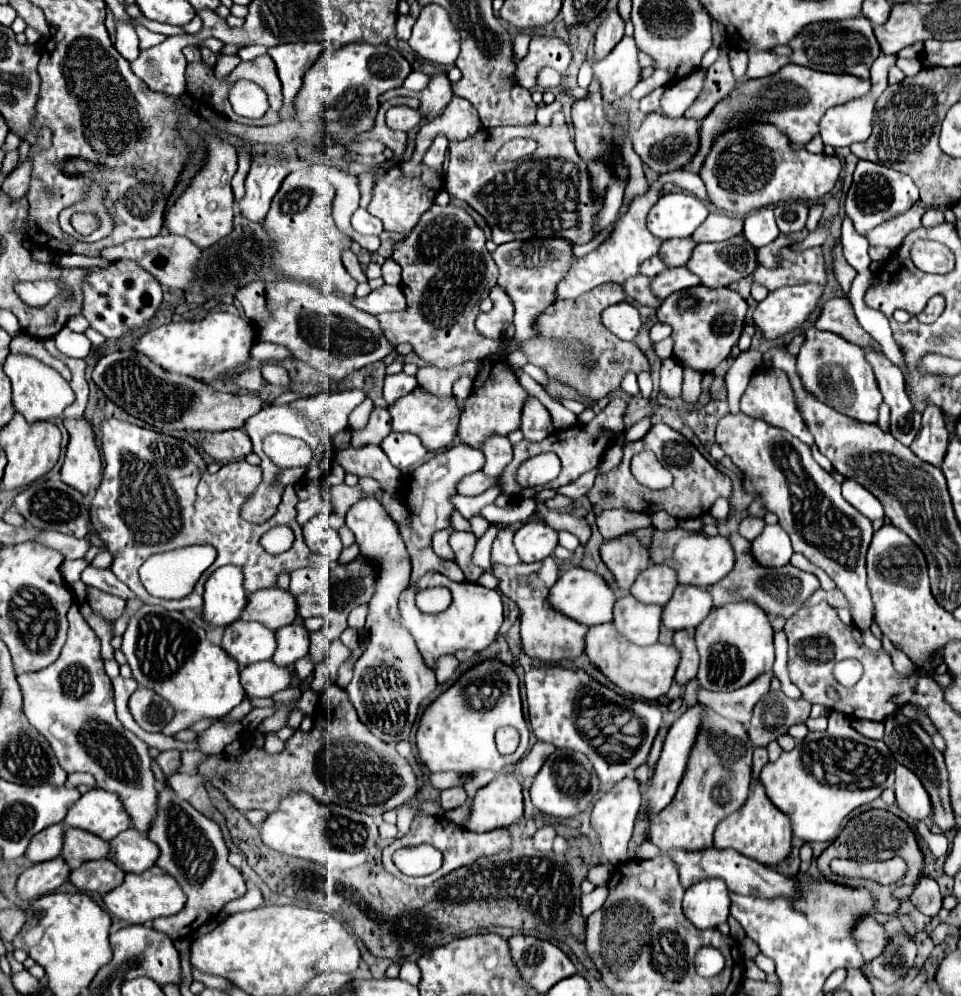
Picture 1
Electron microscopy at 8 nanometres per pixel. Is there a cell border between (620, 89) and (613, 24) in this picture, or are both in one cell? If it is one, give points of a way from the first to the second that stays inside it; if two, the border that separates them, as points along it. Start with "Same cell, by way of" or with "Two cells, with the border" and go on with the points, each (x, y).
Two cells, with the border (596, 60), (606, 57), (624, 36)

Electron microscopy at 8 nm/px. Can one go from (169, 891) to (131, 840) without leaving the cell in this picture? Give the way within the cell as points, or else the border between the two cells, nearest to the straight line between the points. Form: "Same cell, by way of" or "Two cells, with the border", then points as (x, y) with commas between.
Two cells, with the border (126, 874), (141, 874), (145, 871), (148, 871), (151, 867), (155, 866)

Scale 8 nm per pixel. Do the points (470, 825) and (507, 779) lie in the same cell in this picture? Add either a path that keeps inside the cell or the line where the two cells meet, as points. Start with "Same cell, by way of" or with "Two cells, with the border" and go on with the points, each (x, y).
Same cell, by way of (490, 802)

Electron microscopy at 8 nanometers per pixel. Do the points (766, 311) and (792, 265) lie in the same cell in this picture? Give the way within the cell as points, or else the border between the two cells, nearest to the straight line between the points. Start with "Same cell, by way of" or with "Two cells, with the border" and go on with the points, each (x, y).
Two cells, with the border (770, 292), (775, 291), (775, 289), (780, 289), (784, 286), (800, 285), (803, 283), (808, 283), (809, 281), (825, 284)

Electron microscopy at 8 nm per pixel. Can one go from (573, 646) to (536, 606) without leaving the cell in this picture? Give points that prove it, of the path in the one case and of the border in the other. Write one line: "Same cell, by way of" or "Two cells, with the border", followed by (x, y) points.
Same cell, by way of (543, 635)

